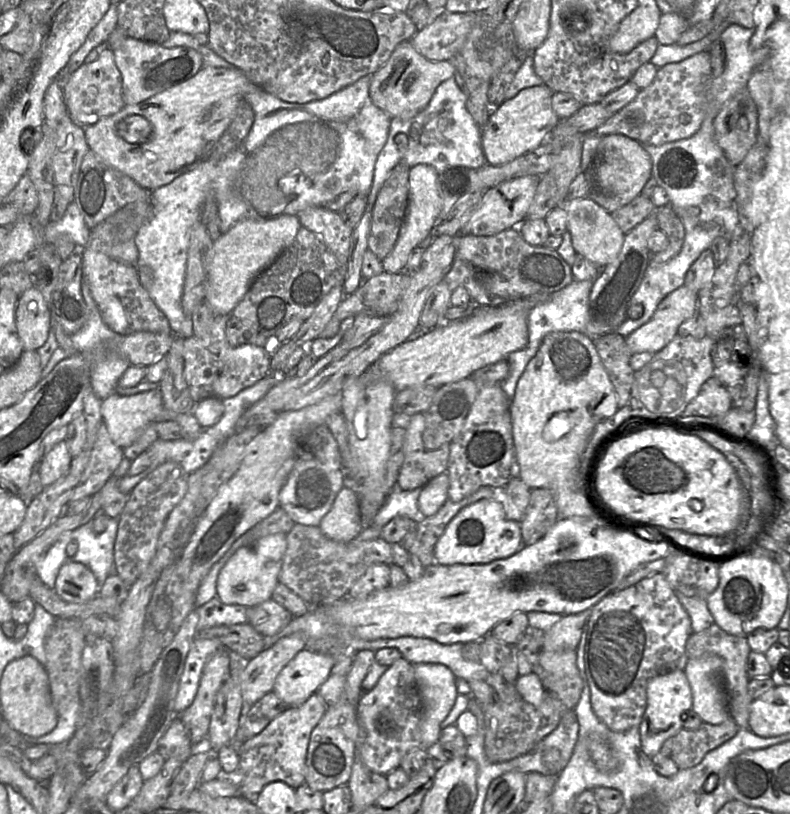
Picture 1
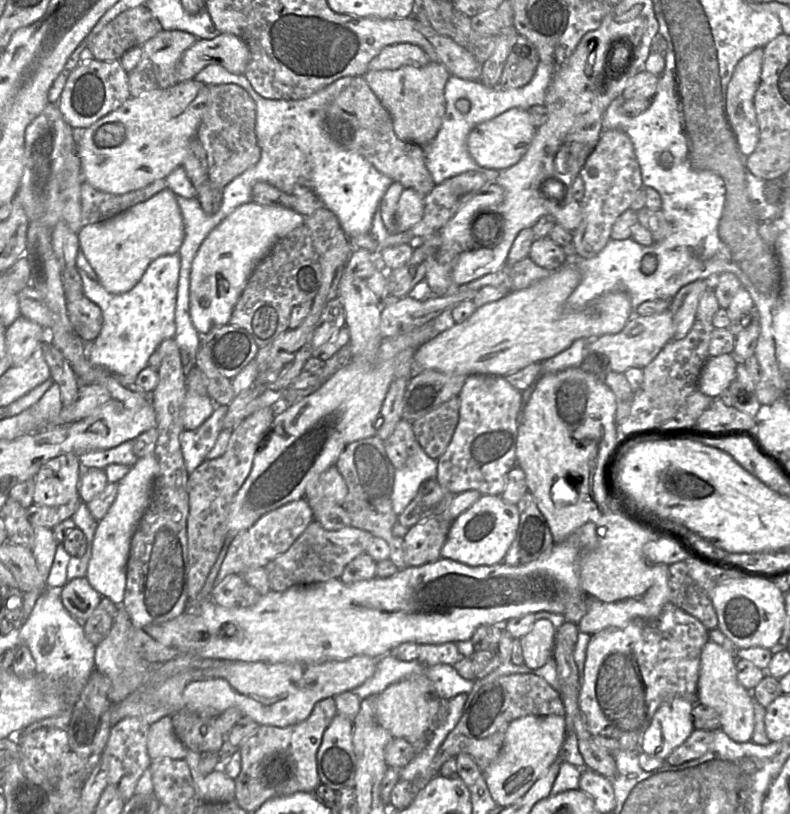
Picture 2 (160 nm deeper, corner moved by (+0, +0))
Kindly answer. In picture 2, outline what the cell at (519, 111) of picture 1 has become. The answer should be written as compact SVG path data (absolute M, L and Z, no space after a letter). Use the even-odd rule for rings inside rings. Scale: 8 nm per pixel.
M512 108L474 127L467 138L468 151L479 166L493 170L505 170L522 158L536 129L531 122L528 110Z

